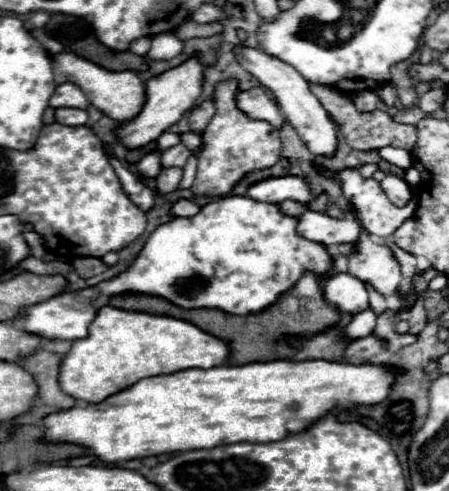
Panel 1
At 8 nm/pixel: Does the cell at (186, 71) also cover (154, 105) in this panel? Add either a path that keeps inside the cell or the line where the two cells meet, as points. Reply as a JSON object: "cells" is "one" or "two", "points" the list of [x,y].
{"cells":"one","points":[[153,103]]}

